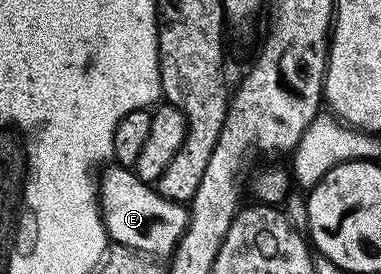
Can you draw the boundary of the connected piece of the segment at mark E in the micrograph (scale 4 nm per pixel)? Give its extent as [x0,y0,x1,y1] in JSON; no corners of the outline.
[98,166,190,258]

